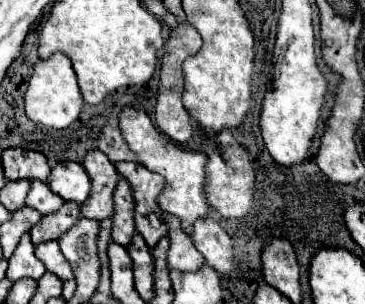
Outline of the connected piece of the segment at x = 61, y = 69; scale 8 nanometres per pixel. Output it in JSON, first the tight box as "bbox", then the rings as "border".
{"bbox":[25,54,83,130],"border":[[[55,54],[55,58],[39,60],[33,68],[29,88],[25,92],[25,114],[29,120],[43,124],[53,130],[69,128],[83,110],[83,96],[79,90],[77,76],[71,68],[71,60],[65,54]]]}

